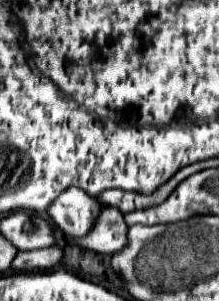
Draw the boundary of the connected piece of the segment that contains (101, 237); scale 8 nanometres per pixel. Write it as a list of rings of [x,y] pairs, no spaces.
[[[107,206],[101,208],[89,234],[73,238],[75,246],[93,250],[97,254],[113,254],[115,250],[121,250],[125,242],[127,242],[127,224],[123,222],[123,214]]]

